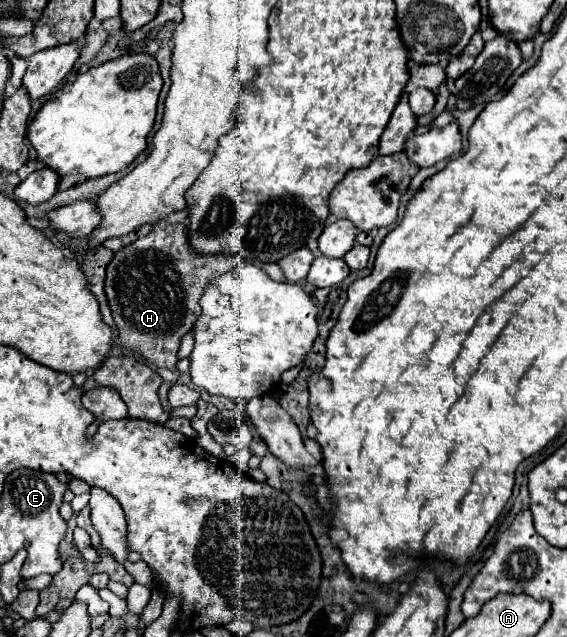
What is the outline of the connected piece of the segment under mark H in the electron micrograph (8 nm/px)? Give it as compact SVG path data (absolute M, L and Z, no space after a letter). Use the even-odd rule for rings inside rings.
M156 224L148 236L124 246L124 250L118 250L106 268L104 290L118 326L118 342L134 354L140 354L154 368L176 368L180 338L194 328L196 316L200 316L198 300L204 292L204 284L238 264L240 256L194 252L188 242L188 228L184 224Z

